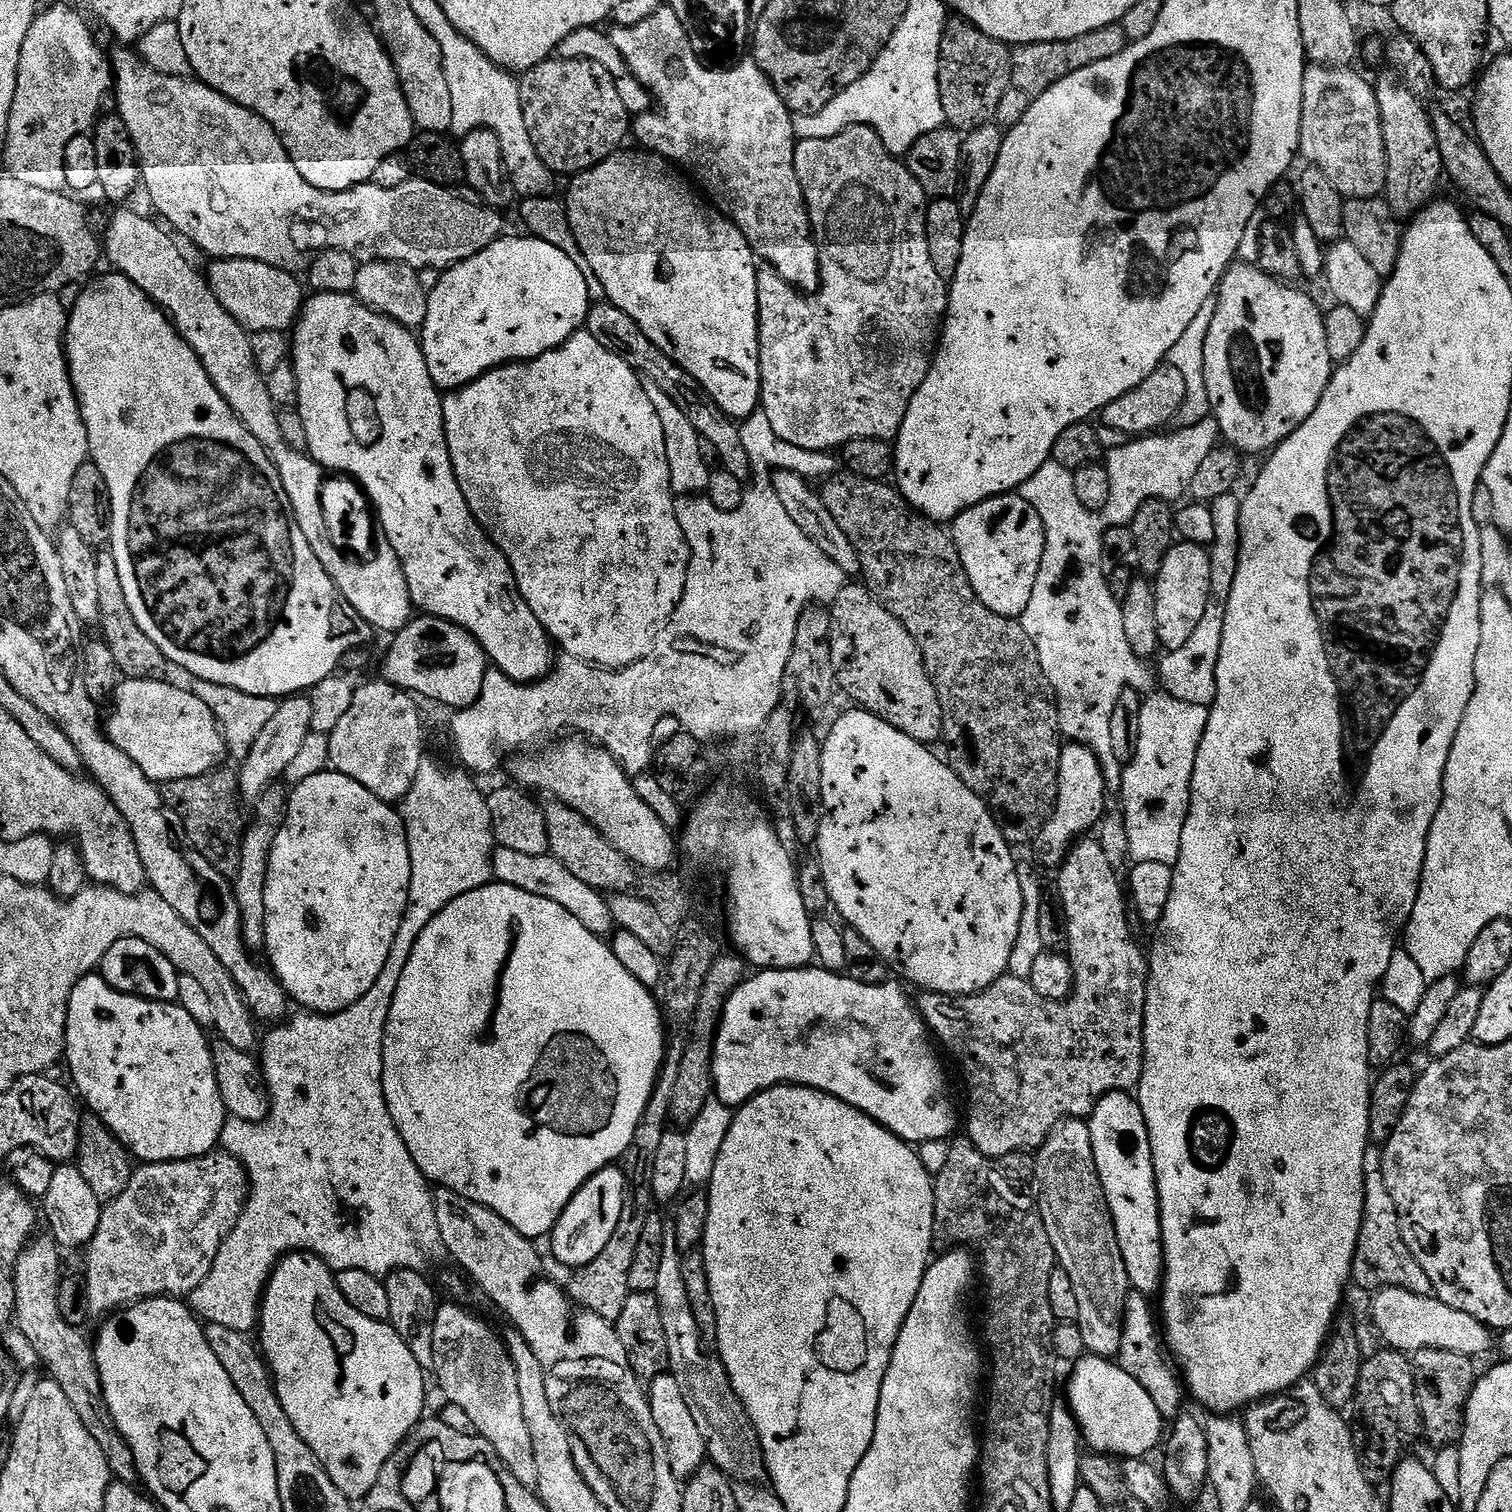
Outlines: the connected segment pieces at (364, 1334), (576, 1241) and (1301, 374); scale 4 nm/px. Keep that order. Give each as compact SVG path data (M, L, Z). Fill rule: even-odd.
M289 1252L277 1264L260 1302L259 1332L258 1347L272 1373L286 1418L294 1422L294 1430L298 1430L302 1442L314 1450L316 1463L334 1482L341 1497L349 1496L353 1502L363 1500L372 1493L382 1466L425 1419L425 1369L391 1324L366 1318L366 1314L354 1310L342 1298L332 1269L310 1252Z
M609 1166L601 1172L595 1172L582 1187L572 1196L572 1201L566 1206L564 1213L558 1218L556 1227L550 1233L552 1240L551 1255L558 1258L558 1262L566 1262L574 1270L585 1268L614 1234L614 1226L618 1226L618 1218L622 1218L622 1206L628 1192L628 1180L619 1167Z
M1236 262L1220 279L1214 297L1216 309L1210 334L1206 334L1206 394L1210 394L1212 415L1220 427L1221 437L1241 454L1271 453L1318 406L1326 386L1332 381L1334 365L1326 350L1324 312L1296 286L1268 276L1252 262Z

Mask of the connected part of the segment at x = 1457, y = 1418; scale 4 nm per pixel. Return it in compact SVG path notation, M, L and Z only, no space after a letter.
M1419 1349L1411 1357L1412 1367L1416 1370L1416 1397L1420 1407L1420 1427L1423 1439L1433 1444L1433 1449L1450 1448L1460 1443L1460 1435L1464 1433L1464 1411L1468 1405L1470 1394L1478 1379L1478 1371L1473 1357L1454 1354L1444 1349Z

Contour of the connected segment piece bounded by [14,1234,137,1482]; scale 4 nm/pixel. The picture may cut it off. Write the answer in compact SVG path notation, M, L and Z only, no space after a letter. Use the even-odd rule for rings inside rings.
M40 1234L16 1257L14 1261L16 1282L14 1324L22 1334L26 1334L28 1341L37 1350L43 1371L54 1383L62 1386L62 1394L70 1398L70 1406L74 1406L78 1418L82 1418L82 1426L86 1426L94 1442L102 1446L102 1454L106 1454L106 1462L110 1466L113 1477L120 1482L132 1482L137 1479L134 1454L126 1438L122 1438L122 1434L116 1429L116 1423L112 1421L112 1415L104 1401L102 1378L98 1374L93 1341L89 1337L87 1340L81 1329L70 1326L70 1322L62 1318L62 1310L58 1307L58 1290L62 1279L60 1255L62 1255L62 1249L51 1235Z

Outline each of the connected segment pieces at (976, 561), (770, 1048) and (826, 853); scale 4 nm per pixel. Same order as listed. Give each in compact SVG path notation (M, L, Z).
M1018 494L991 496L968 508L950 524L950 535L962 558L962 566L974 586L974 594L994 614L1023 617L1026 606L1030 606L1030 594L1034 594L1034 582L1038 582L1038 566L1042 566L1042 554L1046 546L1044 537L1045 517L1035 508L1032 500L1024 500Z
M809 966L806 968L769 968L767 970L760 970L755 973L757 976L749 975L734 991L730 994L730 998L726 1002L724 1007L724 1015L720 1017L720 1027L716 1029L714 1037L714 1043L712 1045L712 1082L714 1085L715 1099L720 1100L721 1103L728 1105L732 1110L740 1107L741 1104L747 1102L747 1100L754 1099L759 1092L765 1092L768 1088L777 1088L780 1084L799 1084L802 1088L816 1088L819 1092L825 1092L830 1094L834 1098L838 1098L842 1102L846 1102L850 1106L854 1106L862 1114L866 1114L872 1120L877 1120L883 1128L889 1128L893 1134L900 1140L907 1140L909 1144L913 1146L919 1146L926 1142L934 1142L935 1140L948 1140L951 1137L951 1132L956 1128L956 1112L952 1109L952 1096L948 1093L948 1080L944 1077L944 1068L940 1065L940 1060L936 1057L938 1053L937 1045L934 1043L933 1037L930 1035L928 1028L924 1024L923 1018L921 1018L917 1005L899 988L898 985L892 984L893 982L885 983L883 986L879 984L863 984L857 980L853 980L851 976L847 974L841 974L839 972L829 972L827 969L821 966Z
M859 706L849 707L849 712L844 712L832 724L832 729L825 735L822 740L822 802L824 803L824 817L820 823L820 833L814 845L814 851L817 852L818 863L824 881L826 882L826 890L832 899L832 908L840 911L842 919L848 923L847 927L851 931L862 934L862 938L866 938L866 942L870 942L870 946L874 946L874 950L878 950L878 954L883 960L888 961L893 969L900 968L900 972L912 984L917 984L917 989L926 992L941 992L943 996L969 996L975 992L980 992L986 986L993 984L1000 976L1005 975L1010 962L1010 954L1014 954L1014 942L1018 942L1018 926L1022 926L1022 886L1018 882L1018 860L1012 857L1014 852L1013 845L1009 844L1004 837L1004 831L999 826L997 817L991 808L985 804L982 798L978 798L978 794L974 794L974 790L970 790L970 786L966 786L966 782L962 782L962 778L958 778L958 774L954 774L954 770L948 767L943 759L940 760L932 753L933 749L927 744L919 744L914 738L910 738L906 734L902 734L902 730L898 730L890 722L886 722L874 712L868 712L865 708Z

